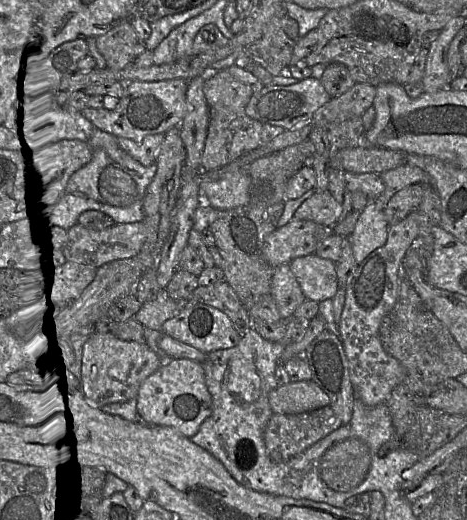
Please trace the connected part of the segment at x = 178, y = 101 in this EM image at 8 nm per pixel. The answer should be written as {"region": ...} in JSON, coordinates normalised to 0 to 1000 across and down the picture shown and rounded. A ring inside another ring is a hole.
{"region":[[[379,150],[347,156],[281,156],[268,163],[263,185],[242,212],[184,206],[173,217],[203,246],[251,265],[289,273],[315,262],[353,256],[368,244],[383,244],[400,213],[398,175],[403,156]]]}

